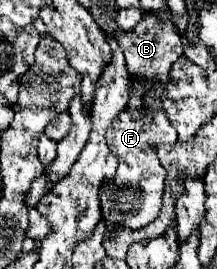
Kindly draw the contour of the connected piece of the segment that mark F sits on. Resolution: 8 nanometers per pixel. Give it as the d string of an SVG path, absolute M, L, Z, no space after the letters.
M131 75L131 79L131 99L107 129L107 145L111 153L119 159L115 177L107 179L107 183L103 183L103 187L99 189L101 217L105 221L107 235L113 235L119 227L141 229L157 219L165 185L165 171L157 159L157 145L163 141L177 141L177 131L171 127L163 111L159 91L155 91L155 87L147 87L147 81L139 75Z

